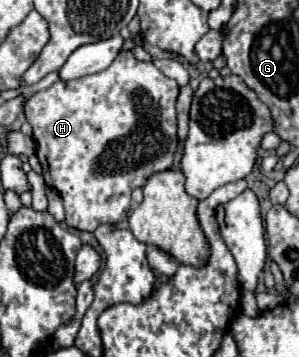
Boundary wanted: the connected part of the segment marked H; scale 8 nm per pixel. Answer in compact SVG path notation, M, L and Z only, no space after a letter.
M121 50L119 56L113 60L113 64L107 70L91 74L91 76L85 76L85 78L75 78L75 80L69 80L69 82L57 80L51 88L41 90L41 92L33 94L27 100L25 116L27 116L27 122L33 126L33 138L35 138L35 144L37 144L37 158L39 158L39 162L43 166L43 176L45 176L47 186L55 188L63 198L63 206L65 206L65 214L67 214L65 216L67 226L71 226L75 230L95 232L95 228L101 226L101 224L117 224L117 222L121 222L127 216L129 208L131 208L131 192L133 192L133 188L143 186L149 176L153 176L155 172L167 170L173 164L173 156L175 156L175 150L177 150L177 108L175 108L177 94L179 94L179 86L177 86L175 80L167 78L151 62L135 60L131 50Z

